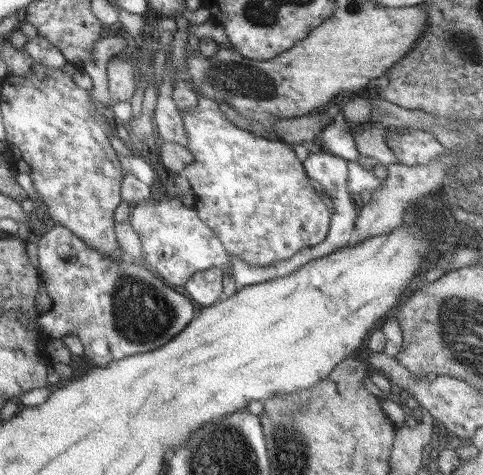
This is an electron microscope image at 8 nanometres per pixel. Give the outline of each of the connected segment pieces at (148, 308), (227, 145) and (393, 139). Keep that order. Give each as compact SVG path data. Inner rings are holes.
M58 223L41 237L35 238L35 241L38 243L40 263L38 275L53 302L50 310L38 316L38 324L53 338L60 339L65 334L76 336L84 346L84 355L96 367L108 367L112 362L160 349L175 339L184 328L187 328L190 320L194 319L196 306L192 299L188 300L186 295L182 296L168 288L162 280L148 272L145 263L112 259L76 236L71 229Z
M208 96L198 97L198 106L192 112L184 110L180 115L189 135L186 147L194 157L194 162L186 164L181 174L188 179L193 190L193 207L223 241L228 253L242 257L250 265L266 267L324 243L330 234L330 212L322 199L312 192L302 162L296 158L296 154L292 154L288 143L267 140L241 130L220 112L220 103Z
M403 129L400 133L389 133L386 144L406 166L428 165L428 162L440 158L448 148L436 141L431 133L424 130Z

